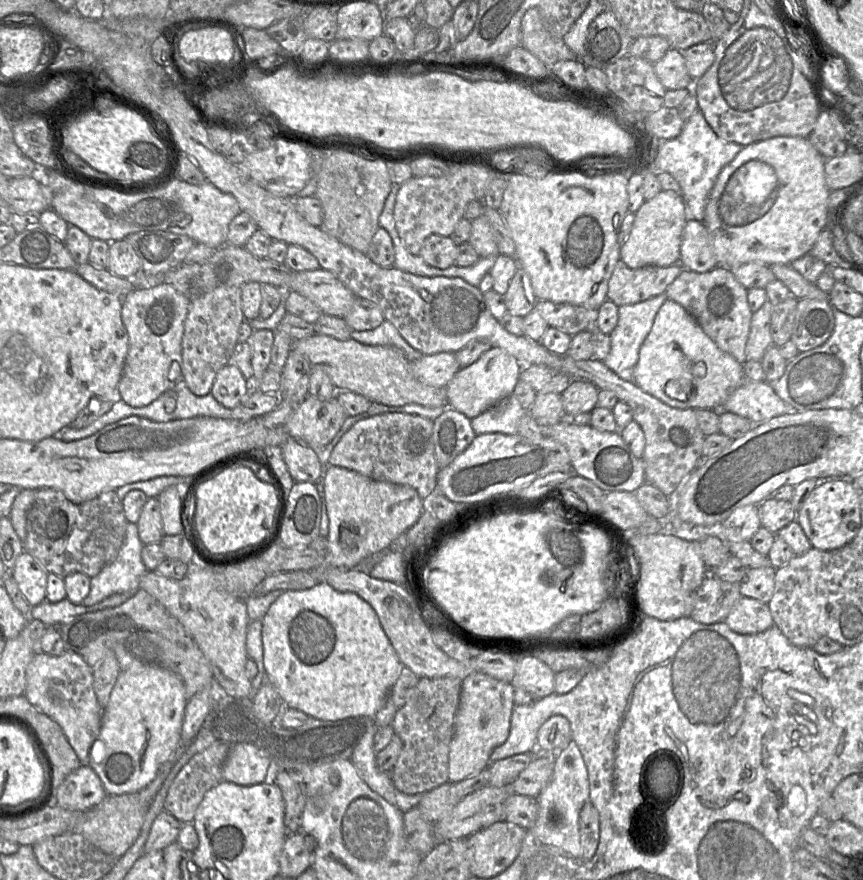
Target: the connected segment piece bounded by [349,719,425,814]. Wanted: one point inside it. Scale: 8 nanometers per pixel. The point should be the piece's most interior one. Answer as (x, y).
(363, 758)

